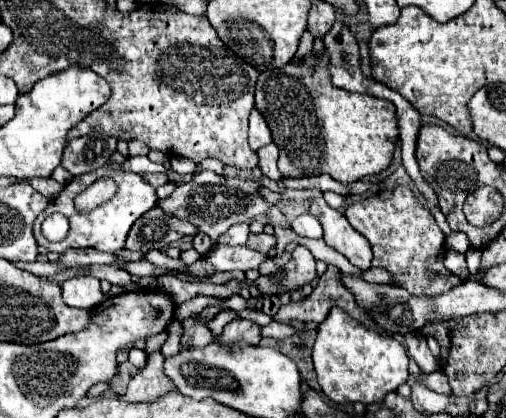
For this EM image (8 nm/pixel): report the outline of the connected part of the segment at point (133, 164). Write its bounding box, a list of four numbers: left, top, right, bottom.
[122,156,166,174]

